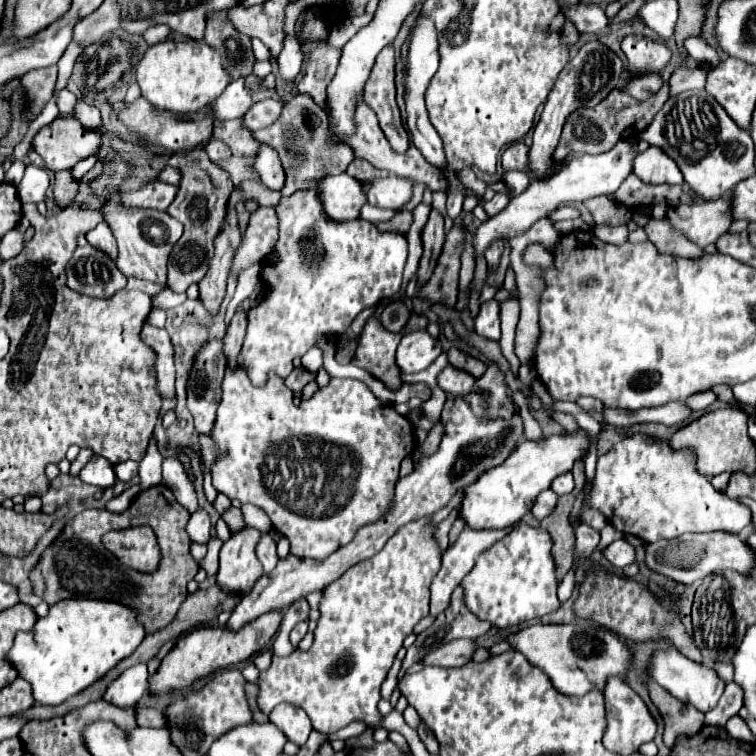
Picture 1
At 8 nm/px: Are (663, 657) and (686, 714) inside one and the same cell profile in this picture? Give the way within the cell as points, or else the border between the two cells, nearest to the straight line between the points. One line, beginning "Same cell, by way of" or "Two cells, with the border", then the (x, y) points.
Two cells, with the border (652, 679), (677, 700), (692, 704), (697, 710), (704, 713)

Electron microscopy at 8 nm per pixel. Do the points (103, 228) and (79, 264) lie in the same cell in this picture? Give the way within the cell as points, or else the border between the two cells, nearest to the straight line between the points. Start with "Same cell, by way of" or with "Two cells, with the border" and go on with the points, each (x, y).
Two cells, with the border (89, 244), (93, 246), (93, 248), (98, 248), (99, 250), (101, 250), (101, 252), (105, 252), (107, 256), (111, 257), (111, 260), (115, 261)

